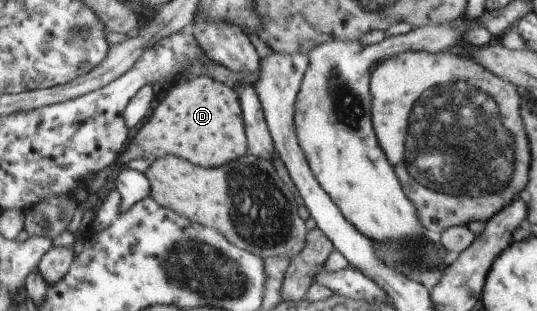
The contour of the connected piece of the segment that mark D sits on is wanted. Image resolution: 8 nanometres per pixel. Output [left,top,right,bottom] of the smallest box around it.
[120,76,248,168]

